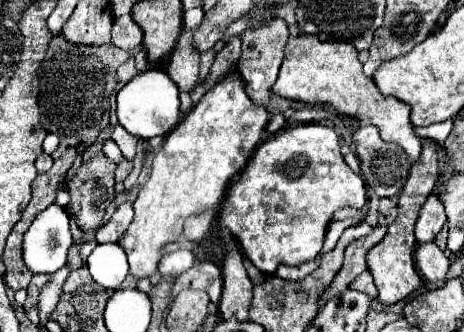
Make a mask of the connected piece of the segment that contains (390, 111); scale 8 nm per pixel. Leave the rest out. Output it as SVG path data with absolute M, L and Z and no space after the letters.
M309 34L289 36L285 44L285 58L273 92L277 96L301 100L307 104L329 104L339 114L355 116L363 124L377 126L385 142L395 142L405 150L409 166L413 166L421 154L423 138L413 132L413 124L409 120L409 106L401 100L395 100L393 96L383 96L379 92L375 82L363 74L359 52L349 46L349 42L319 42L317 36Z

